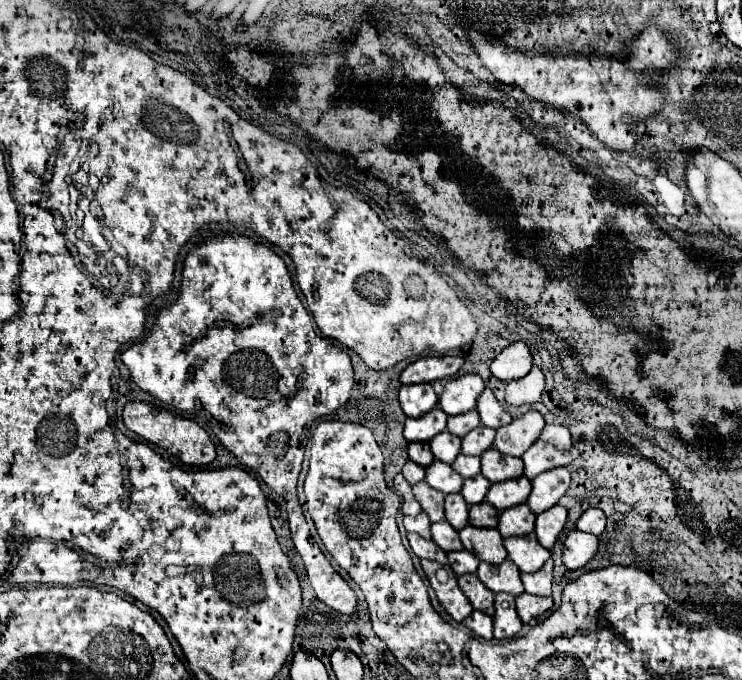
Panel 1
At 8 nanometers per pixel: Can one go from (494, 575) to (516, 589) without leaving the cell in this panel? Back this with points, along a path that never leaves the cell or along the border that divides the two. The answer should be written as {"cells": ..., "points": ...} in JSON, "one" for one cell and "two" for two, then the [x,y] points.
{"cells":"one","points":[[502,586]]}

